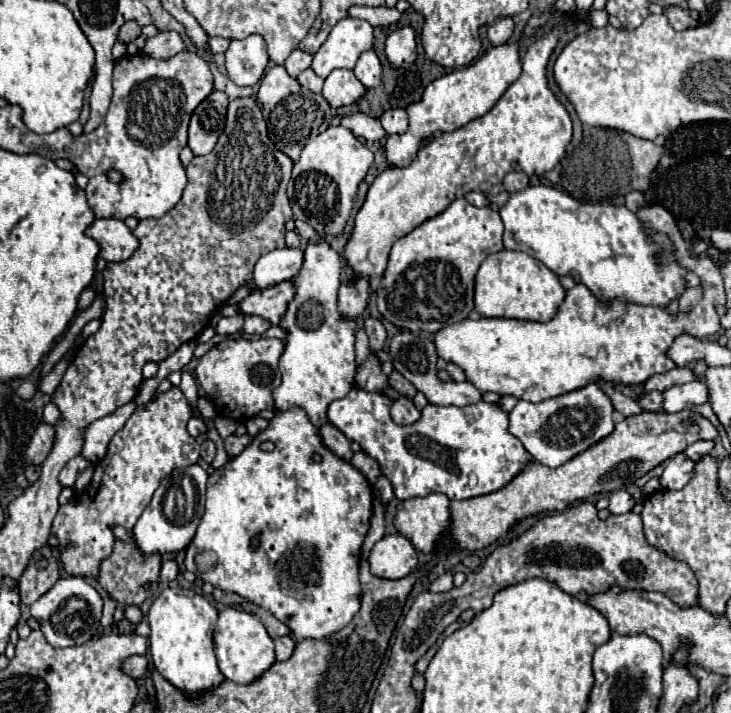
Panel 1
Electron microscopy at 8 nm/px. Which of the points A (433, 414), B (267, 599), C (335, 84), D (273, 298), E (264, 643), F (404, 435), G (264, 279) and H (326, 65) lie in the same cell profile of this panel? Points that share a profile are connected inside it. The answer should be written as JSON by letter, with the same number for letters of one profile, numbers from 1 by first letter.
{"A":1,"B":2,"C":3,"D":4,"E":5,"F":1,"G":6,"H":7}

